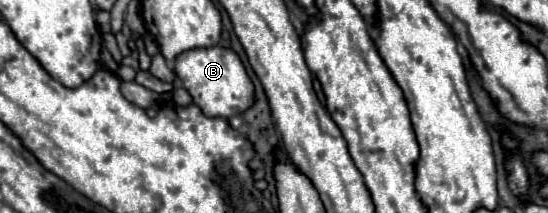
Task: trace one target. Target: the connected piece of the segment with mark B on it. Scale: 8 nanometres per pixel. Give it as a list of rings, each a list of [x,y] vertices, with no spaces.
[[[212,46],[212,48],[194,48],[188,52],[182,52],[176,58],[174,72],[182,80],[190,96],[194,98],[194,104],[202,108],[206,116],[232,118],[236,114],[242,114],[254,104],[254,86],[244,70],[242,60],[230,48]]]

